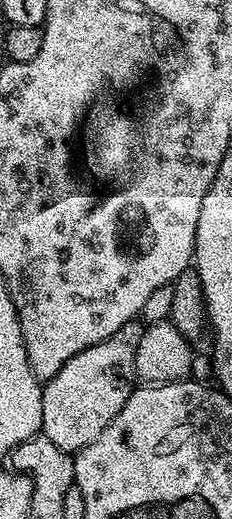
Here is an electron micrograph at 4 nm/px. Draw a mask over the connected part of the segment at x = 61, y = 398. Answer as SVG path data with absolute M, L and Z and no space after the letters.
M140 320L122 324L114 336L102 340L102 344L94 344L94 348L86 348L86 352L78 352L58 376L43 383L40 425L43 437L58 444L58 448L75 452L102 436L106 424L122 412L137 385L136 357L145 329L145 323Z

